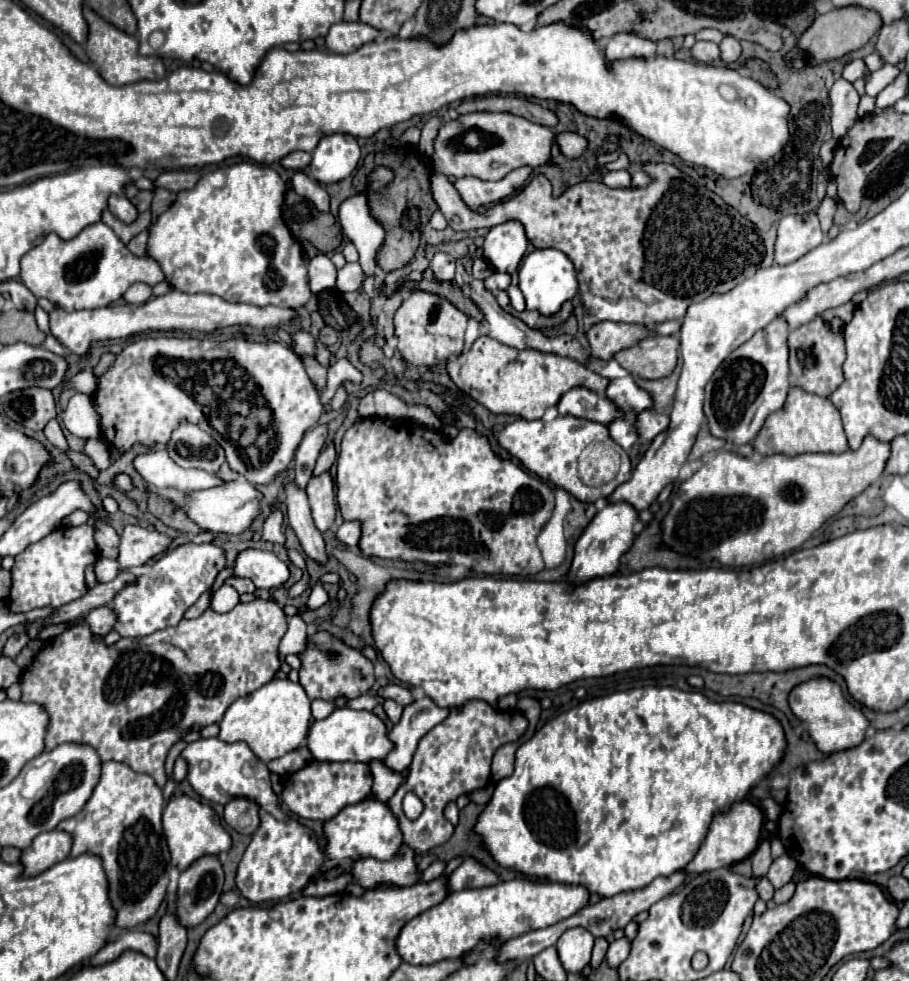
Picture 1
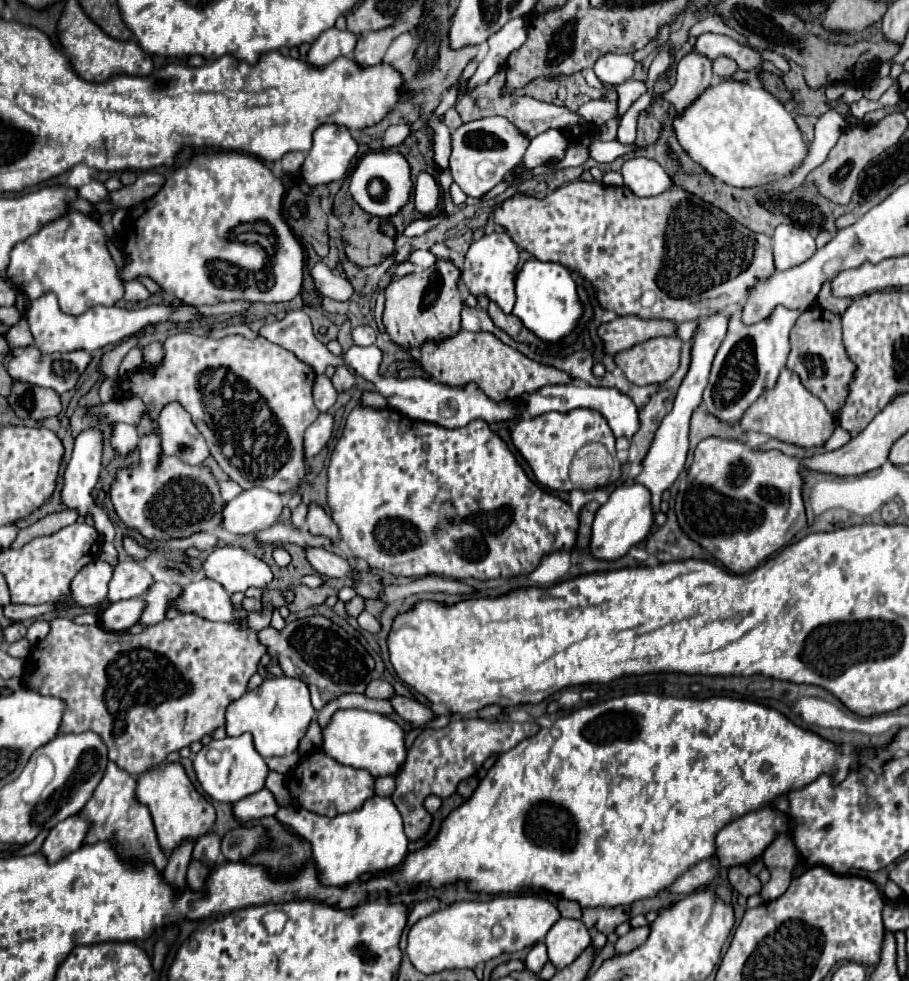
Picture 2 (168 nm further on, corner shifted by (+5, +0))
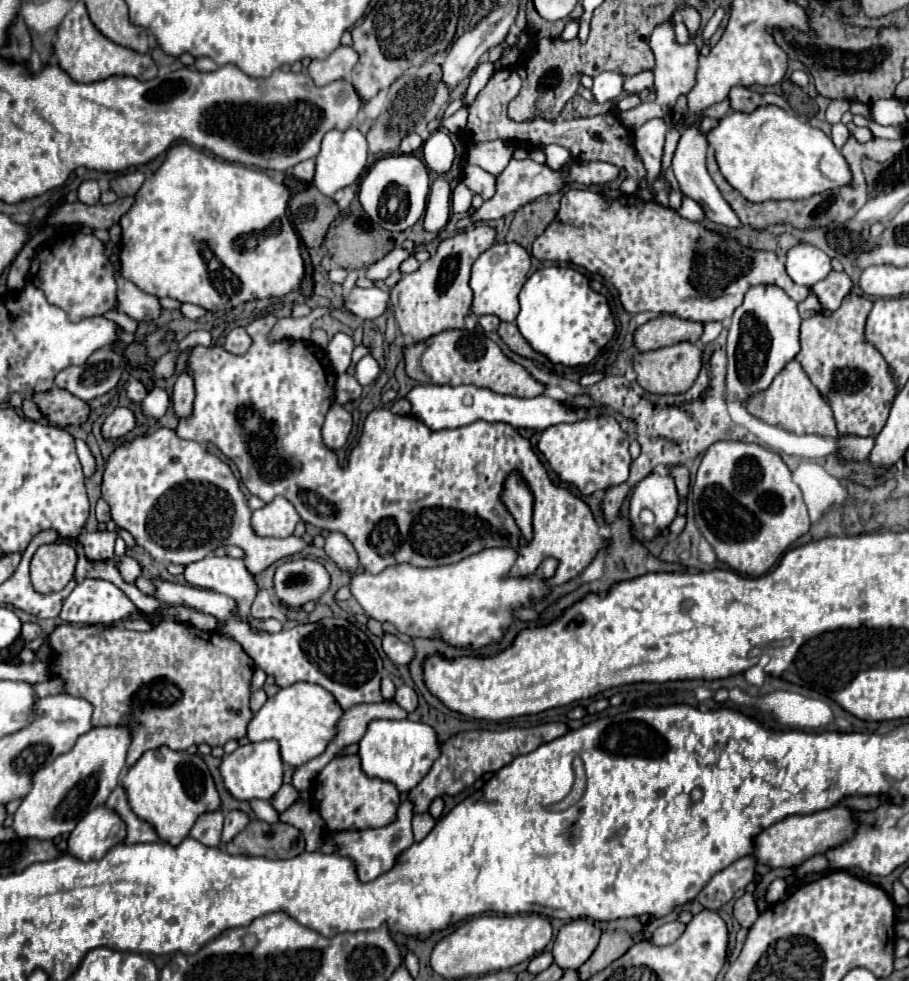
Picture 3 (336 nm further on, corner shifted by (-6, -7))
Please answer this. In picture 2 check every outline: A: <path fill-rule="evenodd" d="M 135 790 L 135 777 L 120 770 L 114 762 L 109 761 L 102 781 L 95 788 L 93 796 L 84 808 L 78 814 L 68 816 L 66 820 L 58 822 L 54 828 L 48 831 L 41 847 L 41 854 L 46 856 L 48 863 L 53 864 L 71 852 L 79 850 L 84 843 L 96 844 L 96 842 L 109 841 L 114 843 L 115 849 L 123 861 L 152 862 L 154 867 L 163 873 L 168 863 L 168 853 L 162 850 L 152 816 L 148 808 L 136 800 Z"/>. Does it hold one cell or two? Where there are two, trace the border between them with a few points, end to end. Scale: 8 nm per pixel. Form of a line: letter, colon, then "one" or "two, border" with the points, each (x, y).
A: two, border (79, 812), (90, 825), (84, 839), (85, 842)

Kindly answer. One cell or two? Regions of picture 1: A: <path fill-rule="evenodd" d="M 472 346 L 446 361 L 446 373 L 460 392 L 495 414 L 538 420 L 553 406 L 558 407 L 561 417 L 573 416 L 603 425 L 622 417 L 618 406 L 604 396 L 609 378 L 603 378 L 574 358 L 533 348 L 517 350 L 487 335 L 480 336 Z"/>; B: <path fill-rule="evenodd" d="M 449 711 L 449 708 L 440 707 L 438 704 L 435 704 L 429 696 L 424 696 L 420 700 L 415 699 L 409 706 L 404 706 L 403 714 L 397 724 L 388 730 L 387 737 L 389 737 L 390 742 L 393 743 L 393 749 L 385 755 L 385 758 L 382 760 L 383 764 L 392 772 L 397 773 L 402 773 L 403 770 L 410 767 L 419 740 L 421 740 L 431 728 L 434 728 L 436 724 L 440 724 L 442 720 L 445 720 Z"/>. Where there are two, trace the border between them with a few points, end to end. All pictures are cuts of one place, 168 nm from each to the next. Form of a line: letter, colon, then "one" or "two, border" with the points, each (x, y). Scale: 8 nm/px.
A: two, border (603, 395), (585, 386), (575, 386), (558, 400), (557, 406)
B: one

